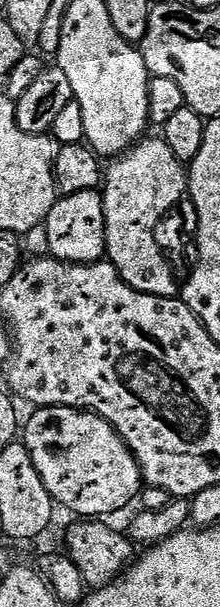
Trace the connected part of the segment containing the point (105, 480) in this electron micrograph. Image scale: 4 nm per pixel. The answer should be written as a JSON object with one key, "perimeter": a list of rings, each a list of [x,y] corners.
{"perimeter":[[[71,407],[34,408],[29,422],[23,425],[23,444],[31,455],[47,491],[58,506],[66,505],[81,519],[105,519],[108,513],[121,509],[124,505],[134,504],[135,498],[143,488],[141,469],[124,441],[117,436],[113,427],[97,416],[83,409]]]}

